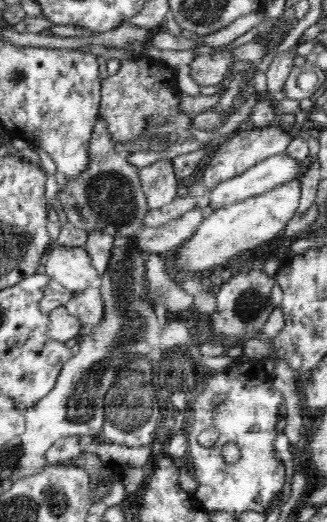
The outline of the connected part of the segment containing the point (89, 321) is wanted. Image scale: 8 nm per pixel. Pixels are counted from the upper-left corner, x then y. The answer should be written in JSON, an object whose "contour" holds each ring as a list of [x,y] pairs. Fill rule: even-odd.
{"contour":[[[95,284],[87,290],[76,293],[76,296],[71,298],[65,308],[72,316],[80,320],[83,332],[93,329],[102,321],[104,314],[101,291]]]}

